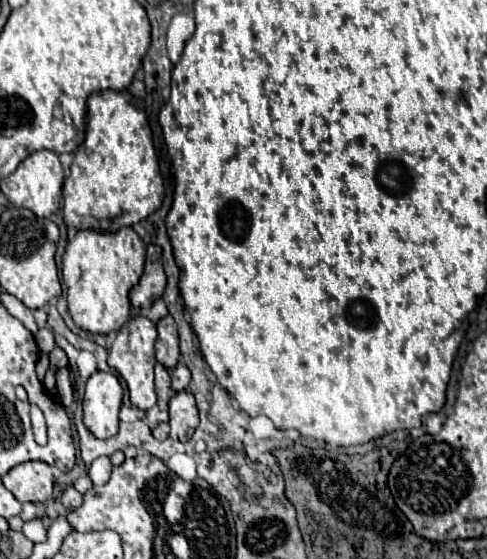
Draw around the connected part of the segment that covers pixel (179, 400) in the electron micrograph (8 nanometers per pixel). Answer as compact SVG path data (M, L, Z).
M181 391L181 393L175 393L171 397L171 401L169 401L169 425L171 425L169 437L179 439L179 441L191 439L193 431L199 425L199 415L197 415L197 405L195 405L193 393Z

